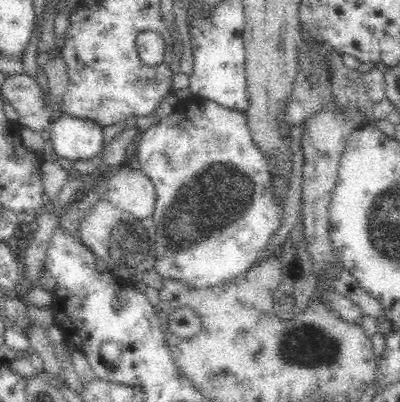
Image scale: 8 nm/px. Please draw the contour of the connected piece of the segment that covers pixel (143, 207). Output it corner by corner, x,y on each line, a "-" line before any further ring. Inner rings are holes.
127,164
121,166
112,173
111,177
107,177
103,196
115,208
131,213
135,218
143,219
153,216
156,190
153,181
141,169
132,169

